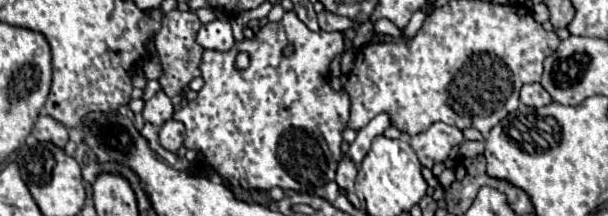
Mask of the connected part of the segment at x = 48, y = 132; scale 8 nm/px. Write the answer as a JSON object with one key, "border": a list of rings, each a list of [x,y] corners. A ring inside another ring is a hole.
{"border":[[[39,116],[35,128],[33,128],[33,136],[41,142],[53,142],[57,146],[65,146],[65,142],[69,140],[67,136],[67,128],[61,122],[55,122],[55,118],[51,116]]]}

